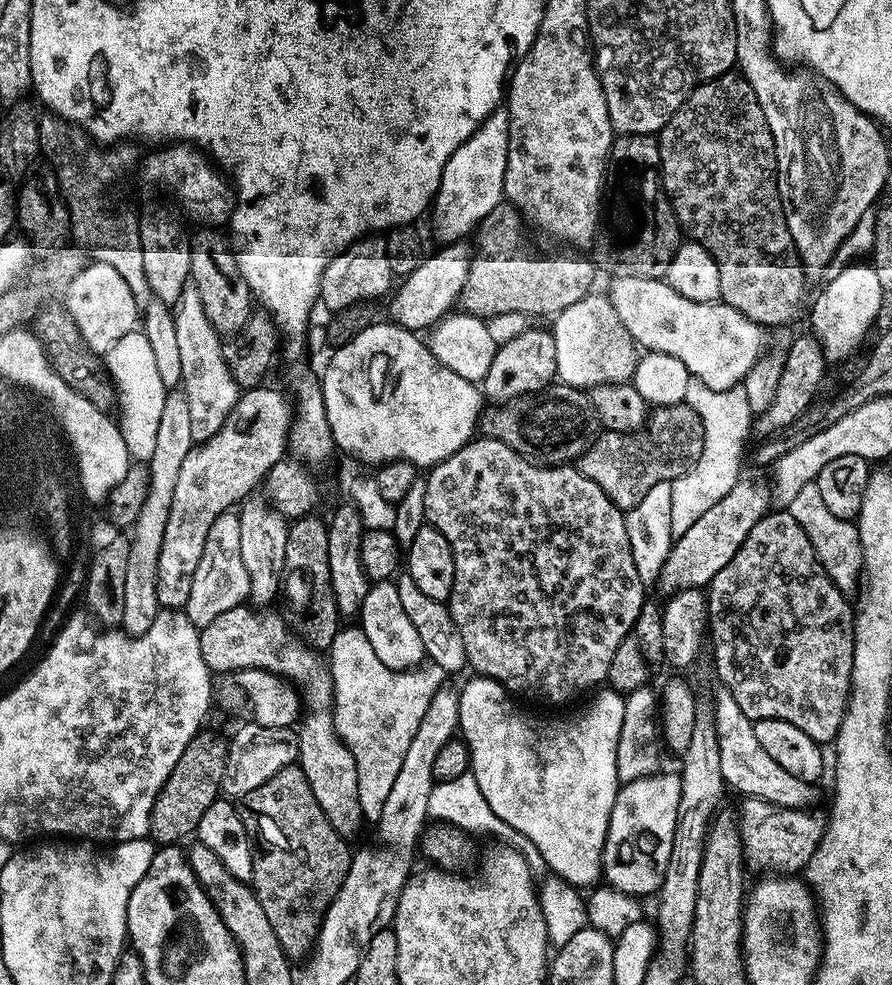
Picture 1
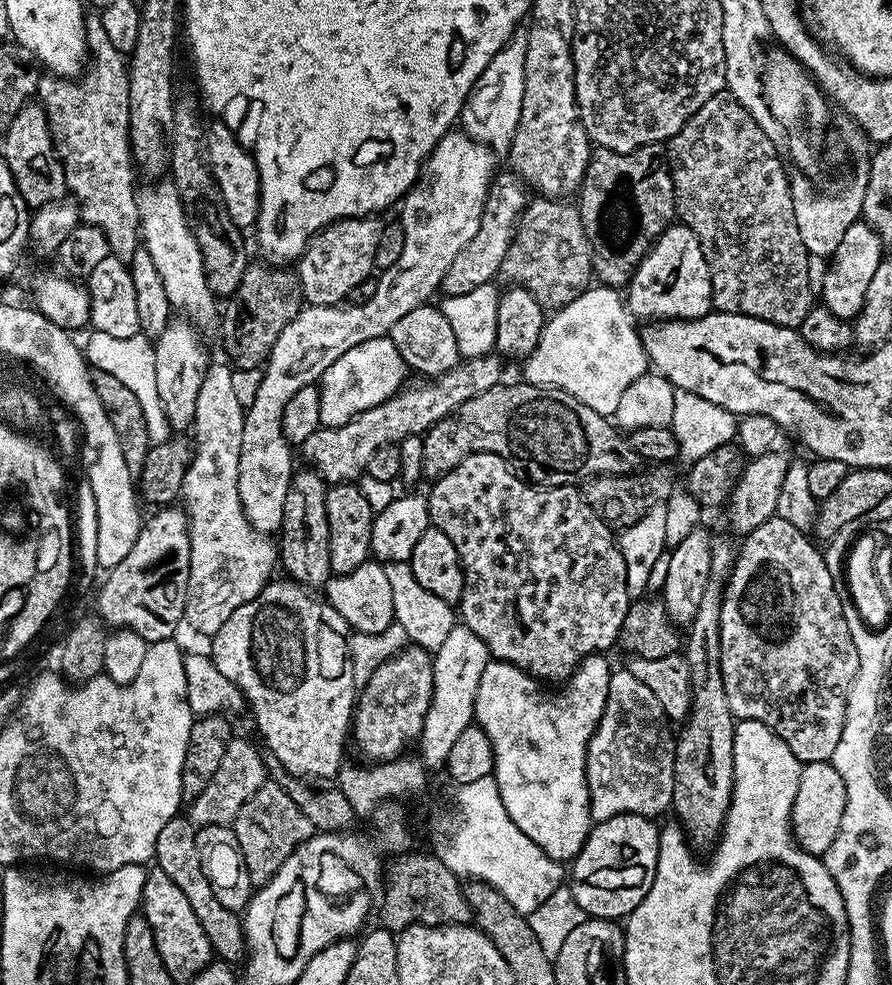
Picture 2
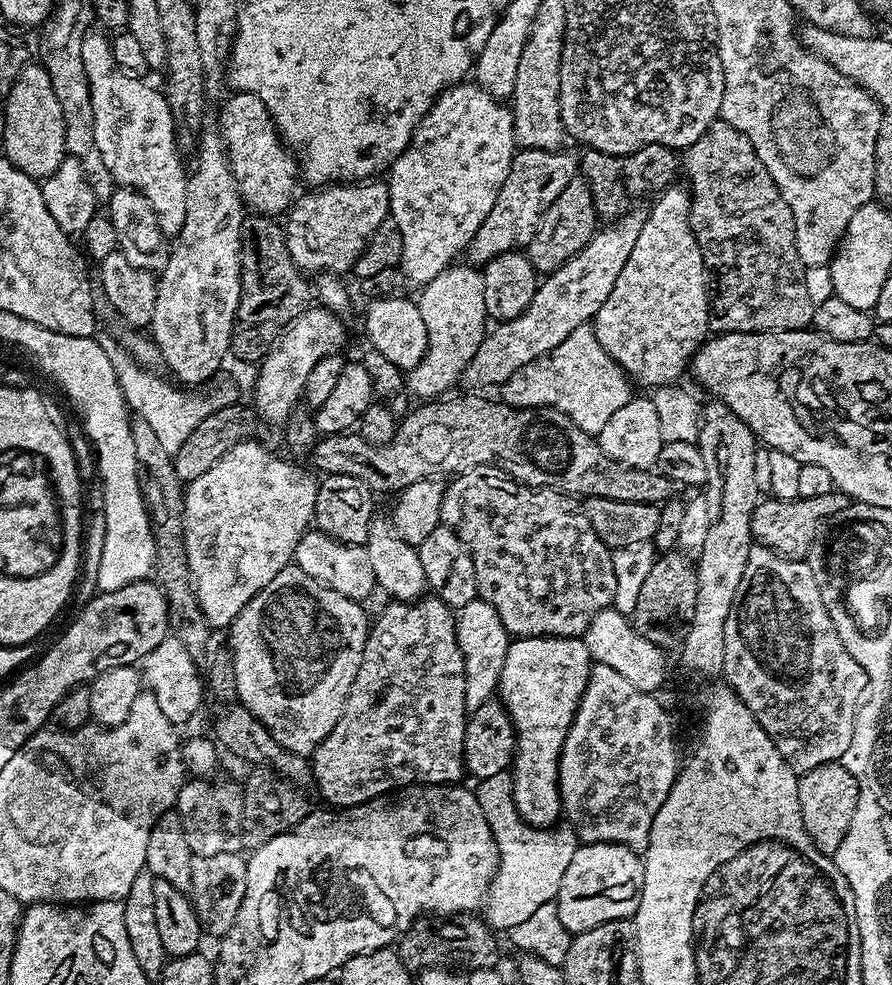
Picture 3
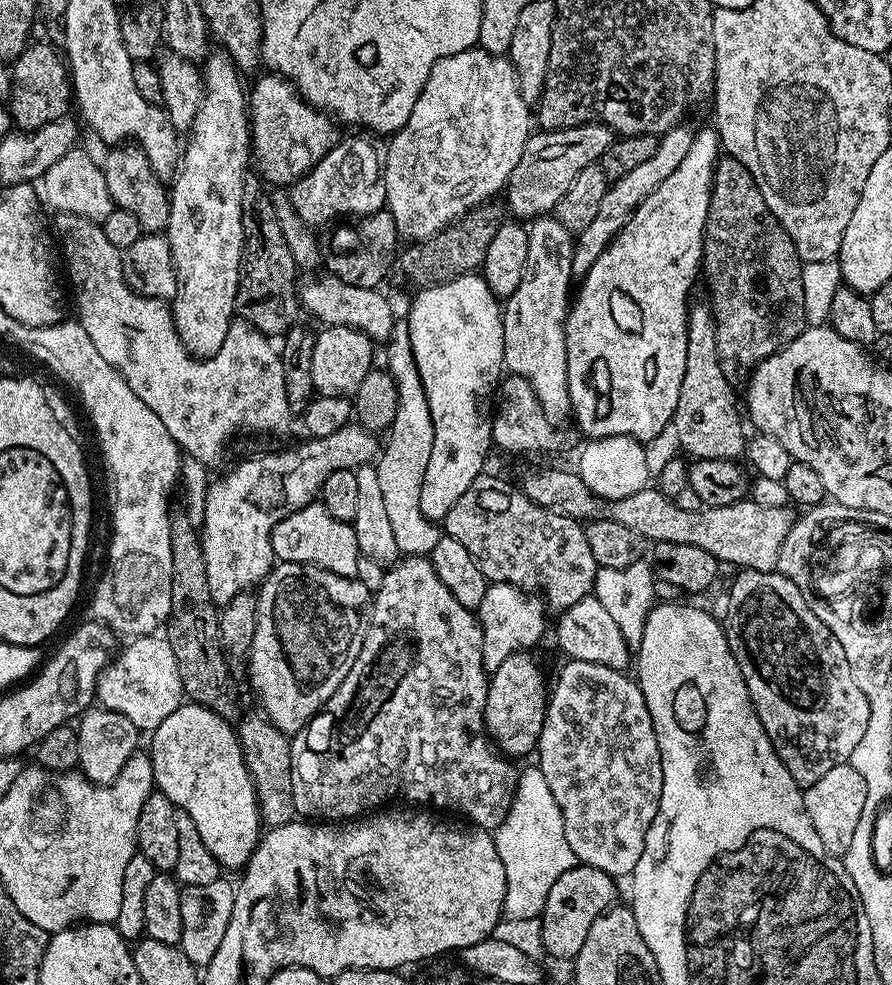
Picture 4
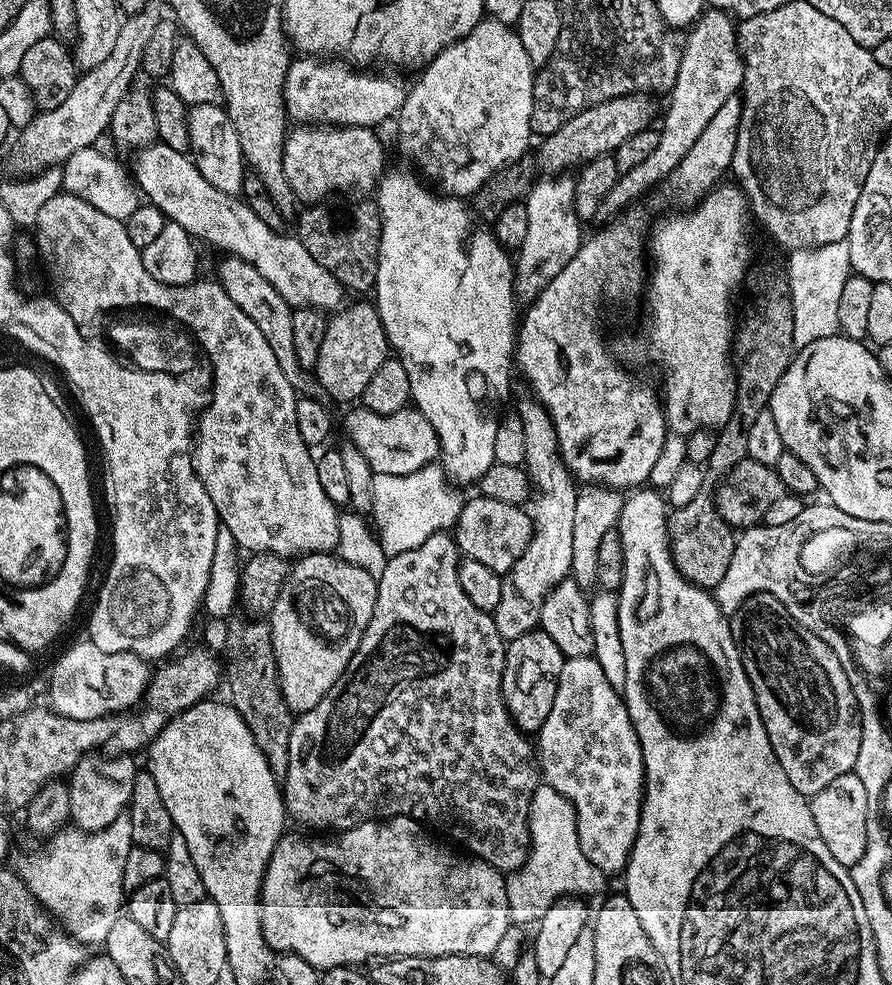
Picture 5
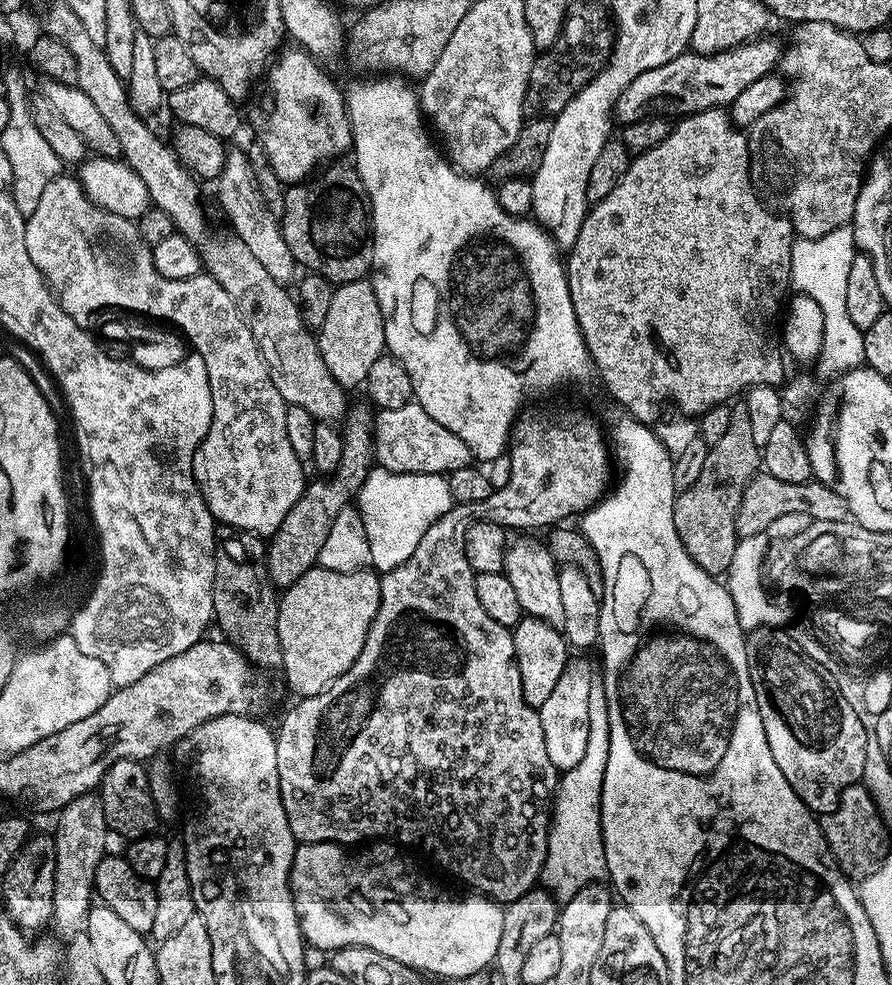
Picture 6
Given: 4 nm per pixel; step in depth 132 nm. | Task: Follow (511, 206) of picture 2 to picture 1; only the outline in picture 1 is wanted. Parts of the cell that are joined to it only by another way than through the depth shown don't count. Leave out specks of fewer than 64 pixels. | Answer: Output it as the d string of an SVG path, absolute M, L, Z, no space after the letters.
M464 242L444 244L441 252L421 259L416 269L403 281L404 289L397 294L396 300L387 301L389 302L388 312L392 315L389 316L391 323L420 334L439 324L457 307L462 286L466 286L466 274L470 274L474 255L473 249L469 245L467 248L466 245L467 243Z

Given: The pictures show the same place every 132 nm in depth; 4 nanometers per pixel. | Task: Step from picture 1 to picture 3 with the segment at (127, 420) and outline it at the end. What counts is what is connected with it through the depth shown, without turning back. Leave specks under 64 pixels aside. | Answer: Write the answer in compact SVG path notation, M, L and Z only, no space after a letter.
M107 339L103 341L103 345L114 366L124 401L127 402L129 409L139 419L150 422L160 445L173 454L182 446L182 442L186 442L186 438L190 438L190 434L194 434L194 430L198 426L198 422L202 422L202 418L206 418L211 412L216 412L220 408L235 404L241 399L240 392L232 380L222 381L220 388L209 390L208 396L178 394L166 383L160 381L152 370L145 365L137 364L121 345L120 349L114 341Z

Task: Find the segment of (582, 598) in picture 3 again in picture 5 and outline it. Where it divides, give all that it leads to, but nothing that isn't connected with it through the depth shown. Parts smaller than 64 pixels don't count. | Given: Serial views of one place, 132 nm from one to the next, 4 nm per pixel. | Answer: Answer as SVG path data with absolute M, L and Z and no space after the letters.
M481 494L465 499L461 513L454 525L454 539L457 548L464 556L474 558L474 562L483 562L490 570L506 573L522 558L526 546L530 546L532 537L532 518L525 509L508 502L500 502L495 498Z

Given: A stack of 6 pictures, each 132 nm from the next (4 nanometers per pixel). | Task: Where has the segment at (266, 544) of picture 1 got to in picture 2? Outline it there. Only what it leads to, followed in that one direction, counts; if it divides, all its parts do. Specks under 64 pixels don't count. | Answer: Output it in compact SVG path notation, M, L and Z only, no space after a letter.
M449 130L440 139L436 149L428 155L424 166L420 170L420 177L416 179L416 185L405 194L399 205L400 217L398 223L400 229L406 234L406 246L402 250L398 262L394 266L383 269L379 273L377 293L370 302L362 305L352 305L347 302L339 304L314 304L301 307L298 315L278 334L278 342L274 342L272 353L268 355L263 365L264 377L256 388L256 397L252 405L247 405L242 416L240 429L240 453L238 454L238 498L248 520L249 526L257 534L276 534L282 526L282 506L286 506L286 490L290 490L292 473L293 445L288 443L284 436L282 418L286 410L286 402L302 390L302 386L316 384L321 379L324 371L333 365L346 350L361 345L370 339L382 339L392 331L394 322L400 321L410 310L414 310L419 304L429 303L432 295L444 283L446 270L458 258L458 250L462 250L478 234L478 226L482 222L482 210L488 197L488 190L494 183L494 171L492 167L498 163L497 157L487 144L470 138L463 130Z

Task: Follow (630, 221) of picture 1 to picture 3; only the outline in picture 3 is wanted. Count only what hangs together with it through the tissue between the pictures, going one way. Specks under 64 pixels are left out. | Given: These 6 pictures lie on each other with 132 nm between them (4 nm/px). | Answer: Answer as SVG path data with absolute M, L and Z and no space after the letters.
M648 144L632 152L629 156L611 156L605 152L585 151L578 160L579 175L590 186L590 194L594 198L596 215L601 221L611 222L618 216L623 216L633 207L635 196L643 192L659 194L673 183L678 176L678 156L673 149L661 144Z

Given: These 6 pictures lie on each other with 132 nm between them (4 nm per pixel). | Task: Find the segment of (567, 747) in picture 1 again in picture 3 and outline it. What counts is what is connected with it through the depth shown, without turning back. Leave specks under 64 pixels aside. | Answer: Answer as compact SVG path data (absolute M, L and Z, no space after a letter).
M522 636L513 639L502 666L498 699L510 714L516 731L516 758L512 761L512 797L518 814L534 828L548 828L561 819L560 755L566 734L576 717L582 694L592 673L593 658L579 636Z

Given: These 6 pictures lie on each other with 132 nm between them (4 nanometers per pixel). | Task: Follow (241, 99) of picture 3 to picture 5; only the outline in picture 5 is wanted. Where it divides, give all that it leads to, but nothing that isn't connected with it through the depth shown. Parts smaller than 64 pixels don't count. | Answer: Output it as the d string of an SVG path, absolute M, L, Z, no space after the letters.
M301 55L293 59L286 70L284 83L284 111L289 121L304 126L343 126L346 128L379 129L383 120L397 115L408 97L409 85L396 76L375 76L372 70L357 70L347 62L336 58L317 58Z

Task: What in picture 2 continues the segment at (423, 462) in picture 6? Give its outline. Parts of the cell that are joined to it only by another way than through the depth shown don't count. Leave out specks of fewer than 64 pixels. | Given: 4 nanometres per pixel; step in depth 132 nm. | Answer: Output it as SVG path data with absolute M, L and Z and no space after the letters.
M216 362L209 363L206 374L202 378L202 390L198 390L198 406L194 410L194 418L192 419L192 426L190 429L191 435L196 435L196 440L194 439L194 455L192 461L188 464L186 478L184 479L184 486L182 489L182 504L188 514L188 537L190 538L190 578L188 579L188 593L186 594L186 606L184 607L184 620L194 631L201 632L205 638L215 636L218 630L222 630L222 622L226 622L226 618L230 618L230 614L234 614L234 610L238 610L238 606L250 602L267 586L274 576L272 567L275 569L278 564L277 545L273 543L273 541L271 544L271 542L268 541L271 539L269 539L267 535L257 534L257 532L249 526L248 520L244 516L244 511L240 505L240 499L238 498L238 454L240 453L242 404L240 408L240 396L236 393L235 382L232 381L233 369L229 367L227 363L224 364L216 364Z

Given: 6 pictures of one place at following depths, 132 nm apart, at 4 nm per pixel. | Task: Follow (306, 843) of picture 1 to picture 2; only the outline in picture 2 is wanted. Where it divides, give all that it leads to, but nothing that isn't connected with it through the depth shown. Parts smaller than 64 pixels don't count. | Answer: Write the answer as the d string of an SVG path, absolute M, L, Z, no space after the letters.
M265 782L256 793L242 806L237 814L234 827L238 846L242 846L242 858L246 862L246 870L250 874L253 889L261 888L272 875L290 858L290 854L302 842L306 842L314 834L310 818L298 810L294 798L286 794L275 782Z

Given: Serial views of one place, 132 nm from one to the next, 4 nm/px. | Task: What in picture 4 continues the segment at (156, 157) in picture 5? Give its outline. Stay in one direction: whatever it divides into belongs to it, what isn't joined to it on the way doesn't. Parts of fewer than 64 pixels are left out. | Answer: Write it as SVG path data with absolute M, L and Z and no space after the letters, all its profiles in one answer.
M316 274L299 285L300 303L305 313L317 316L321 325L337 324L357 328L365 332L373 342L387 341L394 331L392 304L383 296L383 291L362 286L350 286L331 274Z

